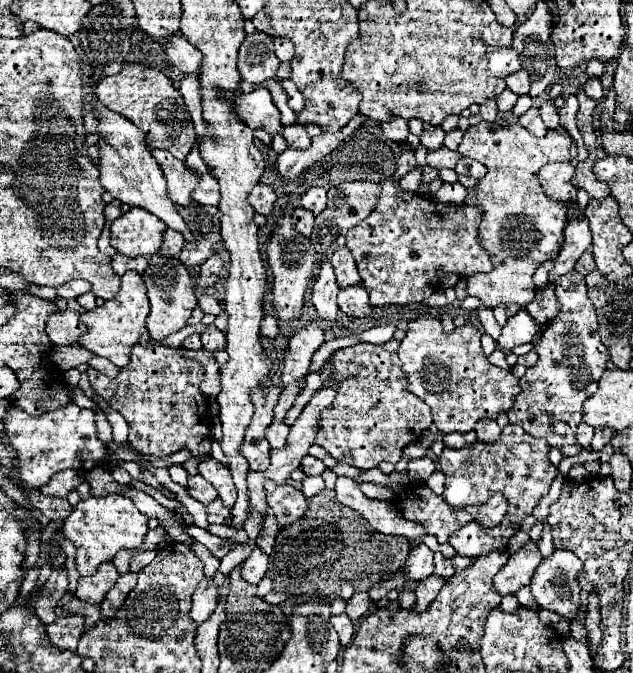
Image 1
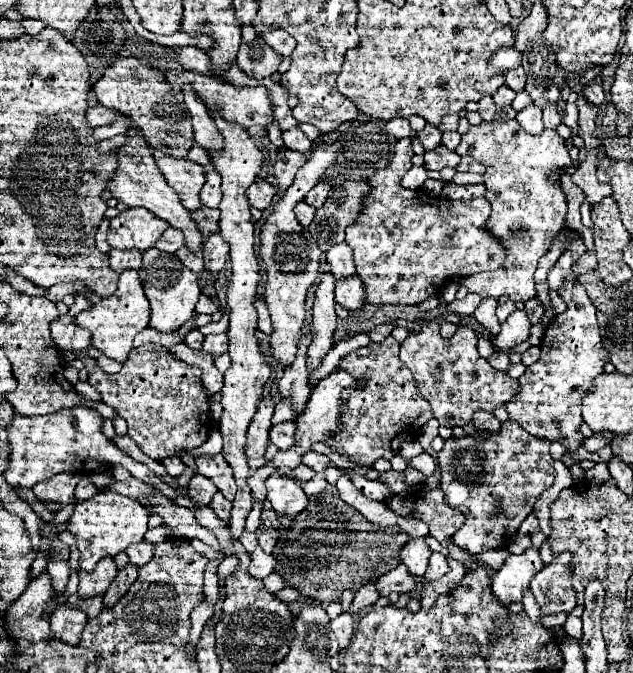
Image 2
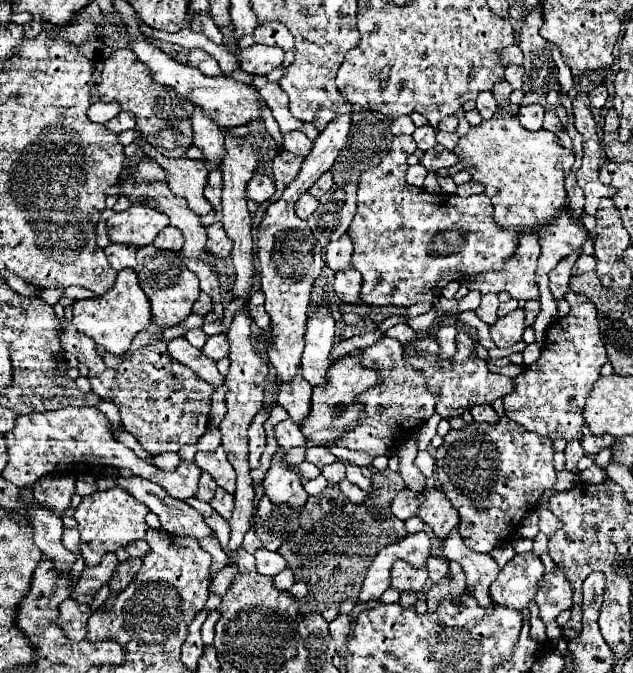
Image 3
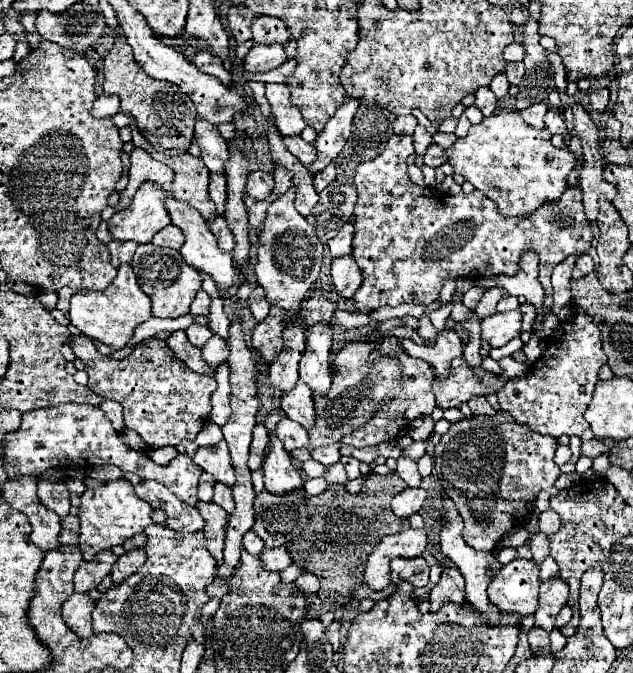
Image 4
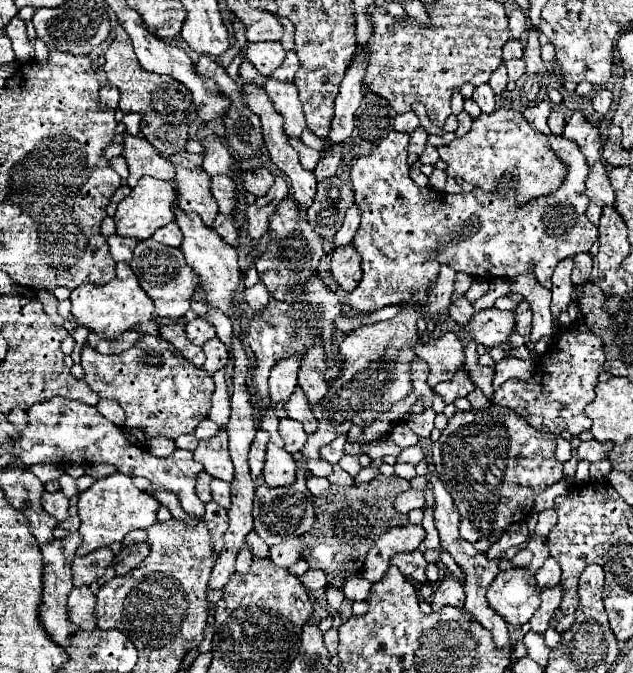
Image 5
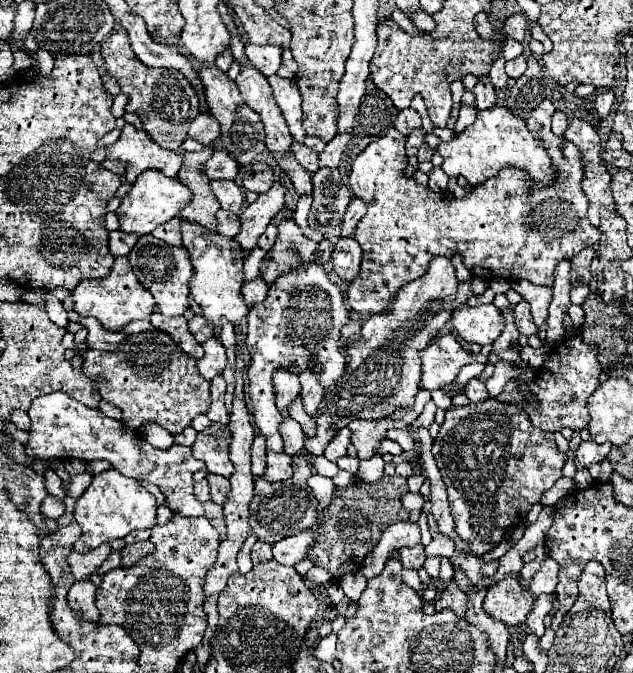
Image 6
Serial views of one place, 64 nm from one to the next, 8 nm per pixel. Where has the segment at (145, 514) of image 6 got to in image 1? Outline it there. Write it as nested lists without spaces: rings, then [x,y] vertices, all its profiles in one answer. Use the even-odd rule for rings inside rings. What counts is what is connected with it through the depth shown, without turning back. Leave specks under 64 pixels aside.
[[[118,494],[100,496],[100,498],[90,496],[86,500],[80,500],[74,506],[74,512],[64,522],[62,532],[76,546],[78,574],[92,576],[92,574],[96,574],[98,566],[102,562],[112,560],[118,550],[138,548],[144,542],[144,536],[148,532],[148,518],[136,510],[136,506],[130,502],[130,498],[122,498]]]

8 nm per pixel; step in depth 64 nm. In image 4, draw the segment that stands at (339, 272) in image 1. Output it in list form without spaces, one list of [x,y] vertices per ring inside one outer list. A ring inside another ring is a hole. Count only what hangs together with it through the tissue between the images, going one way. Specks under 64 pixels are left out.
[[[348,222],[348,224],[338,232],[338,236],[328,242],[328,250],[330,250],[330,258],[332,258],[332,260],[352,254],[352,236],[354,236],[354,222]]]

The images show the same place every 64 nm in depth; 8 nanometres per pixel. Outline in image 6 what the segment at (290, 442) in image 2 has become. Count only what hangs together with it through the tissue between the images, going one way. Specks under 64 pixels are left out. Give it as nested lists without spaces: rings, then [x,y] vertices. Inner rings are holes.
[[[284,418],[280,424],[280,434],[284,438],[284,452],[290,456],[300,454],[300,450],[304,448],[304,438],[306,438],[300,424],[292,418]]]

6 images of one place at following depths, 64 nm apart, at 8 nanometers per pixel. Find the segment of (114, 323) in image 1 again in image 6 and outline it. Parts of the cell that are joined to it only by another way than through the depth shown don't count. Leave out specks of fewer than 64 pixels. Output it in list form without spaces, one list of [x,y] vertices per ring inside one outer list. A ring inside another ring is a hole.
[[[116,258],[110,276],[100,278],[100,280],[80,282],[72,292],[72,300],[74,300],[74,310],[80,316],[96,318],[102,324],[102,328],[110,332],[120,332],[128,322],[148,318],[154,312],[154,298],[136,280],[128,258]]]

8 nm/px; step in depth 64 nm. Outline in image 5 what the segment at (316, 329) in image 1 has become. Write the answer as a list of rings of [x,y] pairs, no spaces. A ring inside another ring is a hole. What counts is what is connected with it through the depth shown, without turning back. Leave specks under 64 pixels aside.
[[[302,388],[294,390],[294,394],[286,400],[284,410],[286,410],[288,418],[302,422],[302,426],[304,426],[306,434],[314,434],[314,432],[316,432],[318,422],[316,422],[316,416],[314,416],[314,412],[312,412],[312,406],[310,406],[308,398],[304,396]]]

